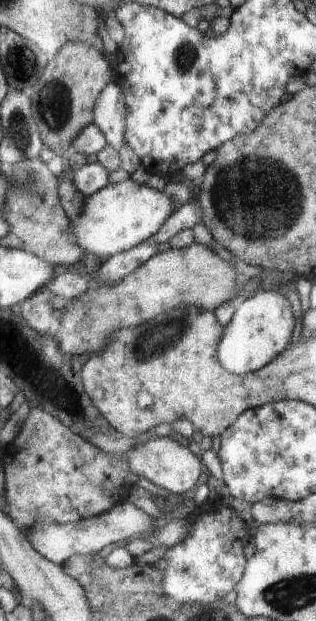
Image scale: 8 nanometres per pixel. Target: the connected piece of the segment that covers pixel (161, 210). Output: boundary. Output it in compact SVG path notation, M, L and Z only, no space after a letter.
M132 179L110 183L86 198L82 210L69 220L71 238L84 252L96 254L105 261L154 237L173 210L172 201L166 193L147 184L141 185Z

